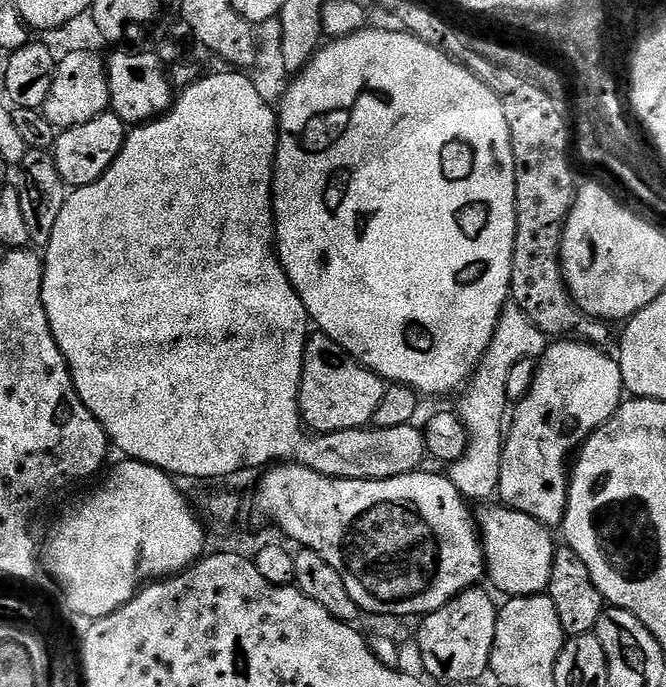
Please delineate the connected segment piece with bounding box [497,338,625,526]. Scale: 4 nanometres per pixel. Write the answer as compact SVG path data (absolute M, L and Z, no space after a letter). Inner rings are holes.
M560 338L549 343L547 350L539 357L530 390L517 401L513 418L511 415L504 441L497 495L499 499L504 499L501 501L507 507L530 514L530 518L539 524L563 525L564 511L568 505L570 459L623 403L625 391L619 361L603 352L601 347L575 338Z

